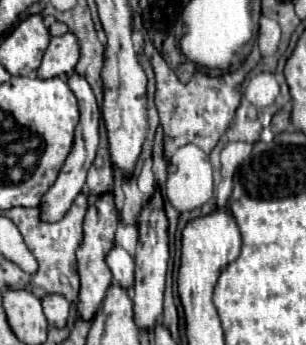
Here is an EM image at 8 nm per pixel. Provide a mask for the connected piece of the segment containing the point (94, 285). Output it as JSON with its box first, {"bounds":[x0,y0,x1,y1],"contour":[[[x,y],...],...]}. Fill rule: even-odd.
{"bounds":[77,194,117,322],"contour":[[[105,194],[97,198],[95,206],[89,206],[85,214],[85,226],[83,226],[83,242],[77,248],[77,266],[79,266],[79,278],[81,278],[81,290],[77,298],[77,312],[81,320],[89,322],[93,320],[95,312],[101,308],[107,286],[111,284],[111,270],[105,264],[105,256],[111,250],[115,242],[115,228],[117,228],[117,208],[113,204],[113,194]]]}

